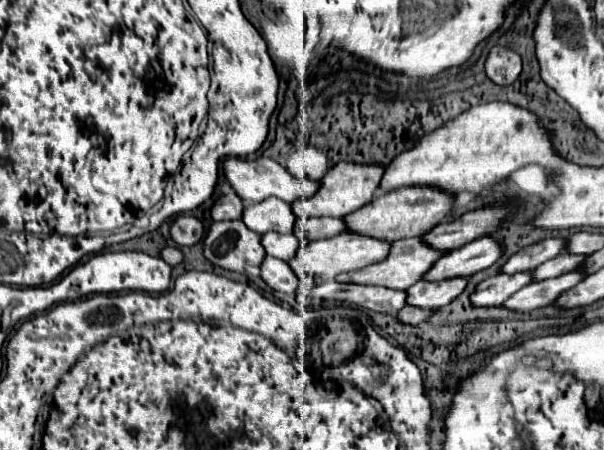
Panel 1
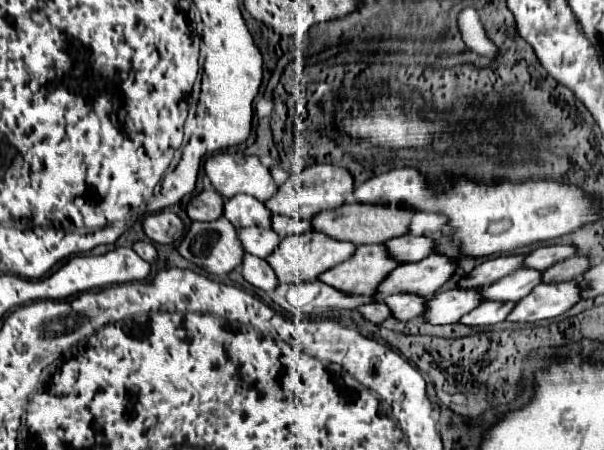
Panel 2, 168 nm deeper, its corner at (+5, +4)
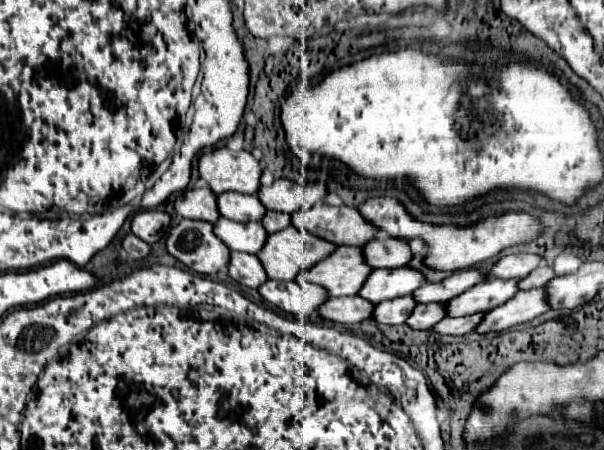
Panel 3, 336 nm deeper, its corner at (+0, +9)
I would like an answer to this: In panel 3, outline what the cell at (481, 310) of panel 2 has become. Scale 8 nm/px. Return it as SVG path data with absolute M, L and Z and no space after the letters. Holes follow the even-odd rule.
M477 313L475 317L449 317L439 321L433 331L441 333L441 335L465 335L475 331L475 325L485 317L485 313Z

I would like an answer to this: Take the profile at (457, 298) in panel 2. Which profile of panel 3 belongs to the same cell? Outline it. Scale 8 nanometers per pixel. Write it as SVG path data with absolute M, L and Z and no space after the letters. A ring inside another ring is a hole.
M421 303L421 305L415 307L415 311L407 319L407 323L413 329L431 329L441 319L447 317L447 309L445 307L447 307L447 303Z

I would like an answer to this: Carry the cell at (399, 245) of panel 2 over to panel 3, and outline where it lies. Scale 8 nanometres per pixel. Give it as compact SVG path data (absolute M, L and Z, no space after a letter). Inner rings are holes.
M391 235L375 237L363 247L363 253L365 253L367 263L373 269L379 269L379 267L395 269L395 267L407 265L413 259L409 243L399 241L399 237L391 237Z

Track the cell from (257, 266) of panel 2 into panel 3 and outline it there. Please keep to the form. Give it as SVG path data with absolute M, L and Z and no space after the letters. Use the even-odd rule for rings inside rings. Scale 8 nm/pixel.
M231 253L229 261L229 275L247 287L259 287L263 281L267 281L267 271L263 269L263 263L249 253Z

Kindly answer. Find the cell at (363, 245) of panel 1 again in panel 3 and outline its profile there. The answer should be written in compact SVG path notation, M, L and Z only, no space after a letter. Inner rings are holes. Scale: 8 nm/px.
M289 225L287 229L283 231L277 231L273 235L267 237L267 245L263 247L263 251L257 253L257 257L261 259L269 279L279 279L279 281L293 281L299 271L303 269L309 269L313 265L317 265L319 261L323 261L327 255L331 255L337 247L329 241L323 241L311 233L305 233L305 231L299 231L295 229L295 225Z

